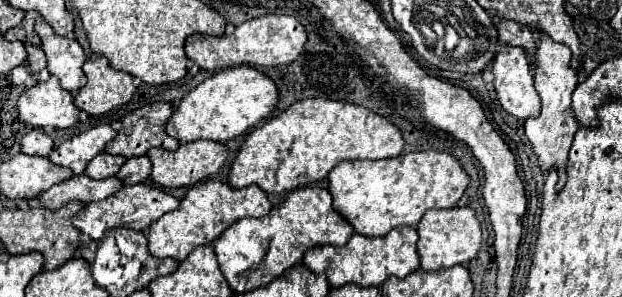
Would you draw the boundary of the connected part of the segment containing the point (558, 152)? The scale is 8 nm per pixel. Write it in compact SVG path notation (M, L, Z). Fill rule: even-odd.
M540 34L538 40L538 52L534 54L534 86L542 98L542 110L538 118L528 118L524 122L524 130L528 140L532 142L532 148L538 156L540 168L546 172L550 166L558 168L558 190L566 184L566 164L568 164L568 152L574 142L574 134L580 128L576 114L572 110L572 92L578 84L580 72L570 66L572 54L568 46L562 46L560 42L554 42L552 38L546 38Z

